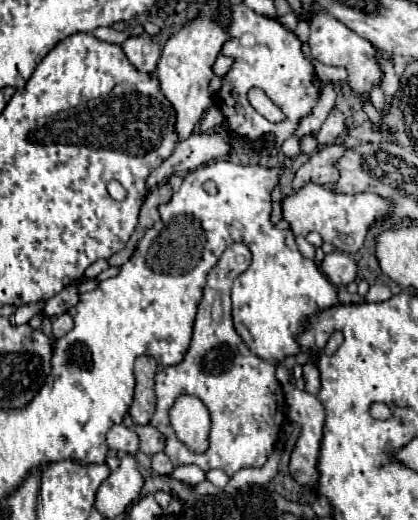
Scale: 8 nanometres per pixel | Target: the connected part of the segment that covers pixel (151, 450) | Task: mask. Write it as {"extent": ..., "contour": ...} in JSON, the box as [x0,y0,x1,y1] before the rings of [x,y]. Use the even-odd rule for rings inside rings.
{"extent":[123,414,165,456],"contour":[[[126,414],[123,418],[123,424],[139,436],[139,450],[143,454],[153,456],[153,454],[157,454],[157,452],[161,452],[165,448],[163,434],[157,428],[153,428],[151,424],[145,424],[143,426],[134,424],[129,414]]]}

